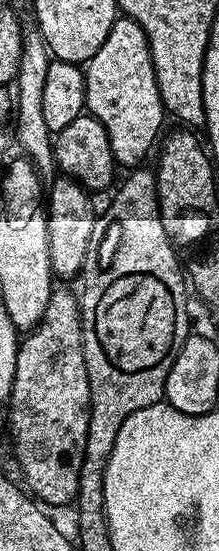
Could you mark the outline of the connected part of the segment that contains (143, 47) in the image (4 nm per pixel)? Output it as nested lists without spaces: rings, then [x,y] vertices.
[[[115,19],[104,45],[100,45],[100,49],[96,49],[96,53],[85,64],[84,74],[85,110],[96,117],[100,125],[104,125],[104,133],[108,133],[108,145],[112,145],[115,164],[119,168],[126,167],[125,169],[134,169],[145,164],[142,162],[145,161],[146,154],[155,150],[163,134],[164,108],[144,29],[140,29],[140,25],[131,19]]]

